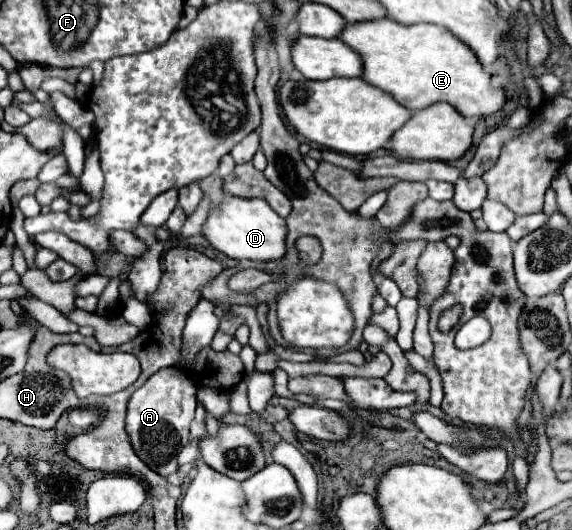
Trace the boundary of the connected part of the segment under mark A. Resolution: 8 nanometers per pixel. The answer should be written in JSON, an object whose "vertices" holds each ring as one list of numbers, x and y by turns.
{"vertices":[[177,367,161,368,155,372,129,400,127,404,126,430,137,456,157,474,169,476,177,470,173,458,181,446,189,442,189,426,197,406,197,386,185,370]]}

